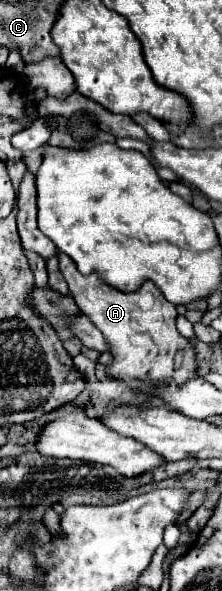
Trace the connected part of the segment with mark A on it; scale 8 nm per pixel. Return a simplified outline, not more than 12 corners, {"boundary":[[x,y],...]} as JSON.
{"boundary":[[58,252],[70,294],[112,346],[108,374],[196,378],[176,306],[84,276]]}

